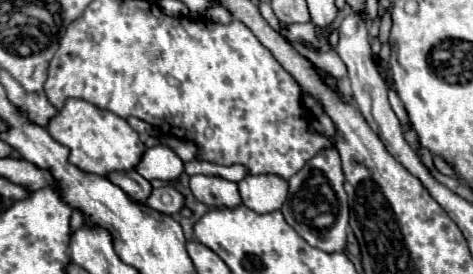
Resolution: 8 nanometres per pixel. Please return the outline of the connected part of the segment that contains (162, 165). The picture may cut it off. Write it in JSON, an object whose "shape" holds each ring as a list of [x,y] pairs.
{"shape":[[[160,144],[154,148],[146,148],[134,170],[146,180],[172,182],[184,172],[184,162],[170,146]]]}

